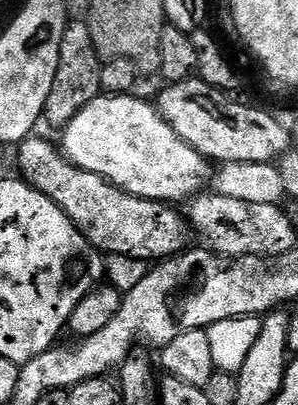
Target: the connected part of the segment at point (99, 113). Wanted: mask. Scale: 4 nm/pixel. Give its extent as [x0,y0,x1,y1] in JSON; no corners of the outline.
[62,94,212,205]

